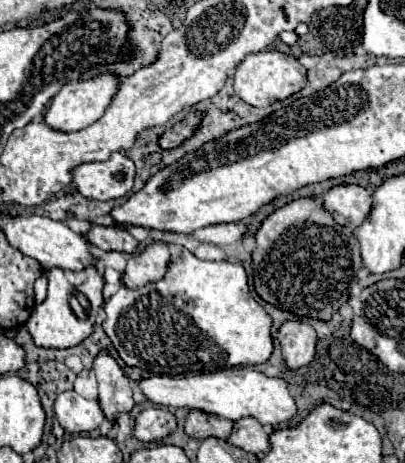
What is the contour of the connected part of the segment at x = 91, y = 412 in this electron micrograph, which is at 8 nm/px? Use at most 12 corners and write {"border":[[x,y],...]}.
{"border":[[76,391],[56,397],[68,433],[94,431],[106,419],[100,401]]}

